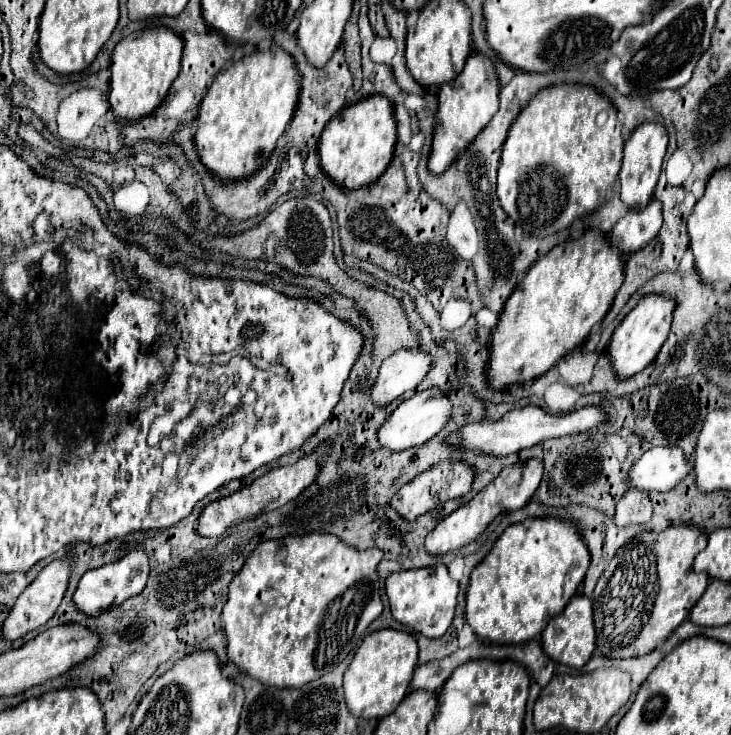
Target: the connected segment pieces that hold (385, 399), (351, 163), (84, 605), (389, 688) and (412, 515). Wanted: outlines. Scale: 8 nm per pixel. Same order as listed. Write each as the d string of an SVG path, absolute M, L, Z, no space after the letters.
M402 349L388 357L370 389L370 397L376 407L386 407L402 393L416 389L430 369L430 357L422 349Z
M366 97L342 109L324 127L318 141L322 171L344 189L360 189L374 183L390 165L396 145L394 109L386 97Z
M142 549L130 551L124 557L120 557L118 561L114 561L114 563L108 563L108 565L102 565L98 569L92 569L78 583L78 589L76 589L74 597L72 597L74 607L80 613L88 615L88 617L98 617L100 611L114 609L114 607L122 605L126 599L138 595L144 589L144 585L146 585L148 571L150 571L148 555Z
M382 629L364 637L352 663L344 673L344 697L352 715L364 719L382 719L392 713L398 703L406 697L408 685L418 659L418 645L412 635Z
M456 461L456 463L438 463L432 469L420 473L416 479L412 479L410 483L406 483L404 487L400 487L398 493L390 499L390 507L394 511L398 511L404 519L414 521L420 515L436 509L444 501L466 495L472 489L472 481L474 481L474 471L472 471L470 465L466 465L462 461Z

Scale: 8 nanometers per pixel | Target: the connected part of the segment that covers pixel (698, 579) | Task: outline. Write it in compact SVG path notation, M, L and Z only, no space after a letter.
M678 525L666 527L662 533L640 533L618 549L594 589L596 649L604 657L646 655L660 647L688 617L710 581L706 573L694 573L692 569L694 557L706 543L706 535L700 529Z

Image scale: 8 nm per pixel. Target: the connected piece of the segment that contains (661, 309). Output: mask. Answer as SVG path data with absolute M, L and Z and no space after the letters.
M646 295L638 301L638 305L624 317L624 321L616 327L616 331L610 337L608 343L608 357L614 373L618 379L628 379L642 369L646 369L654 357L658 355L658 349L668 337L670 323L672 323L672 313L674 313L674 301L664 295Z

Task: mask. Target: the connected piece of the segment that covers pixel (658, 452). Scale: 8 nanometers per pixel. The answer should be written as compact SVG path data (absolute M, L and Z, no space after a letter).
M658 445L648 449L628 471L628 481L632 487L642 491L666 491L682 477L690 473L690 463L686 461L680 447Z

